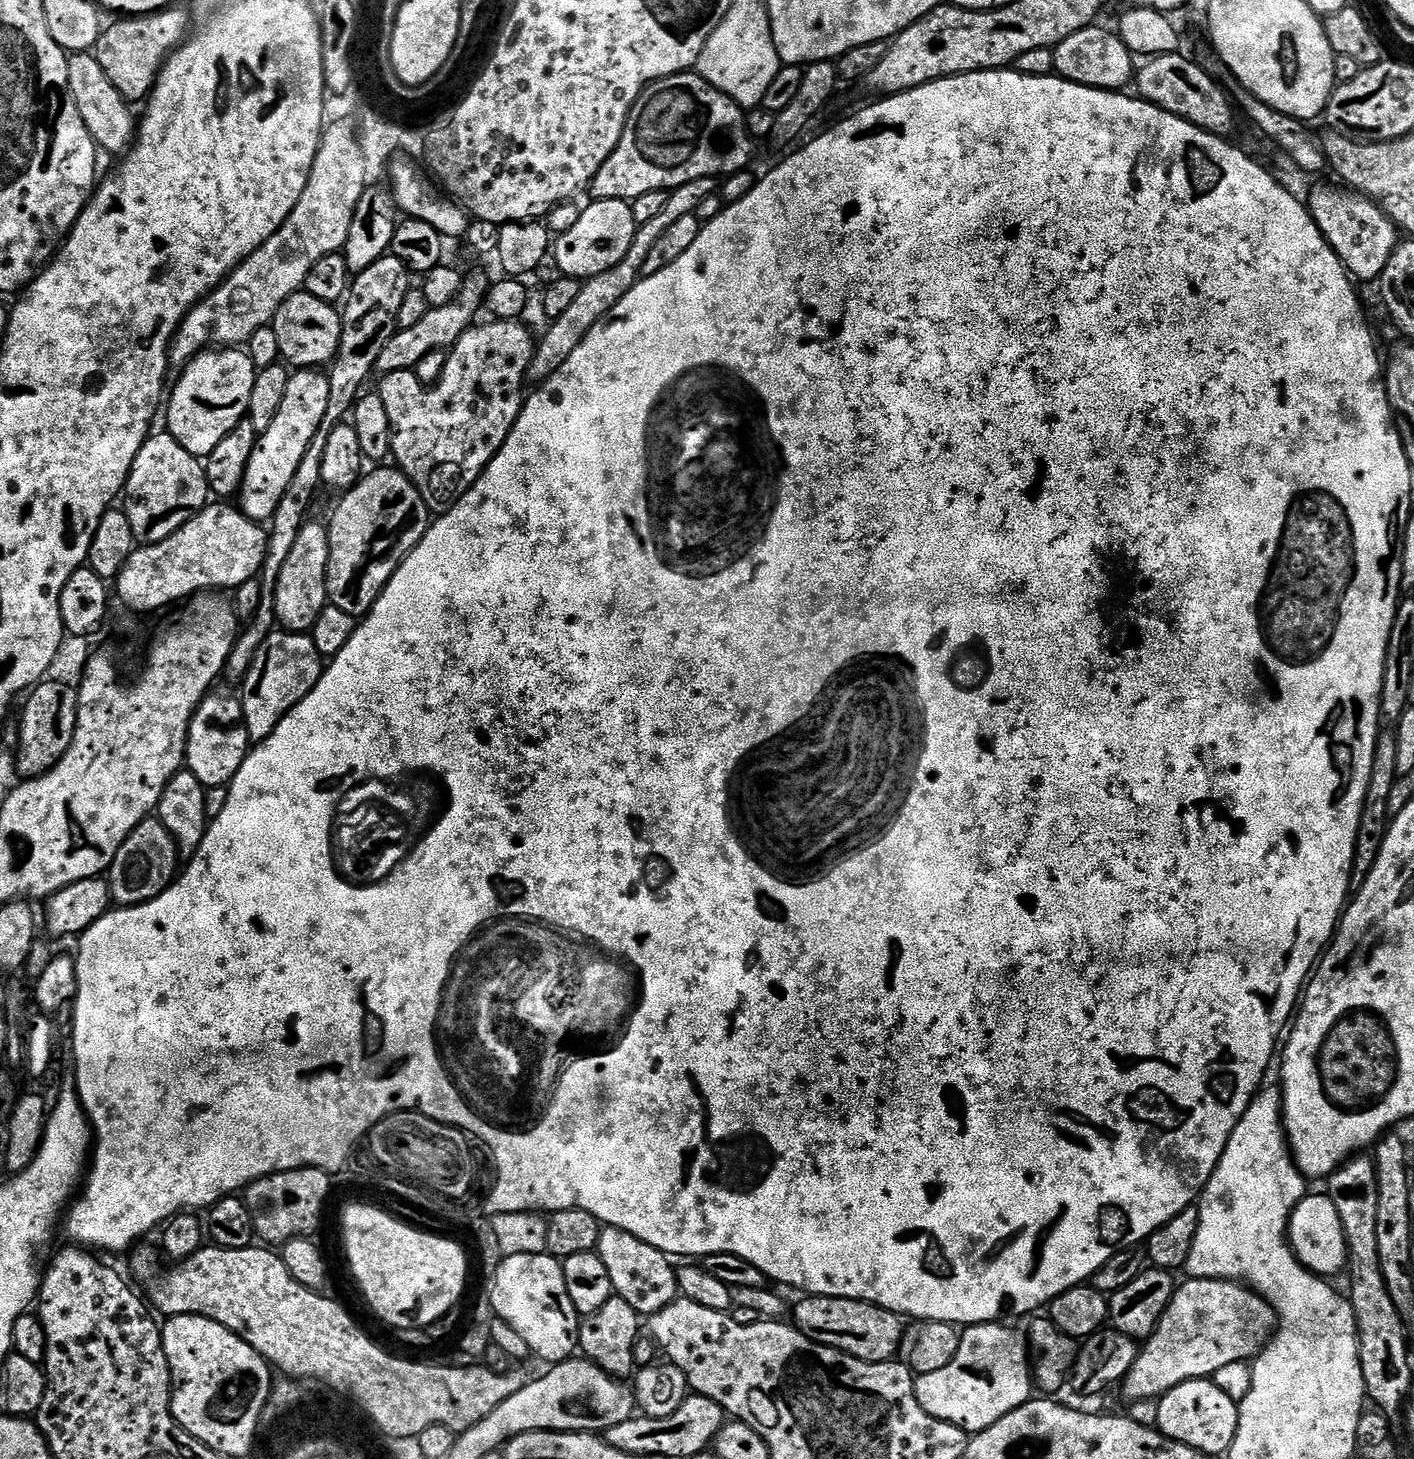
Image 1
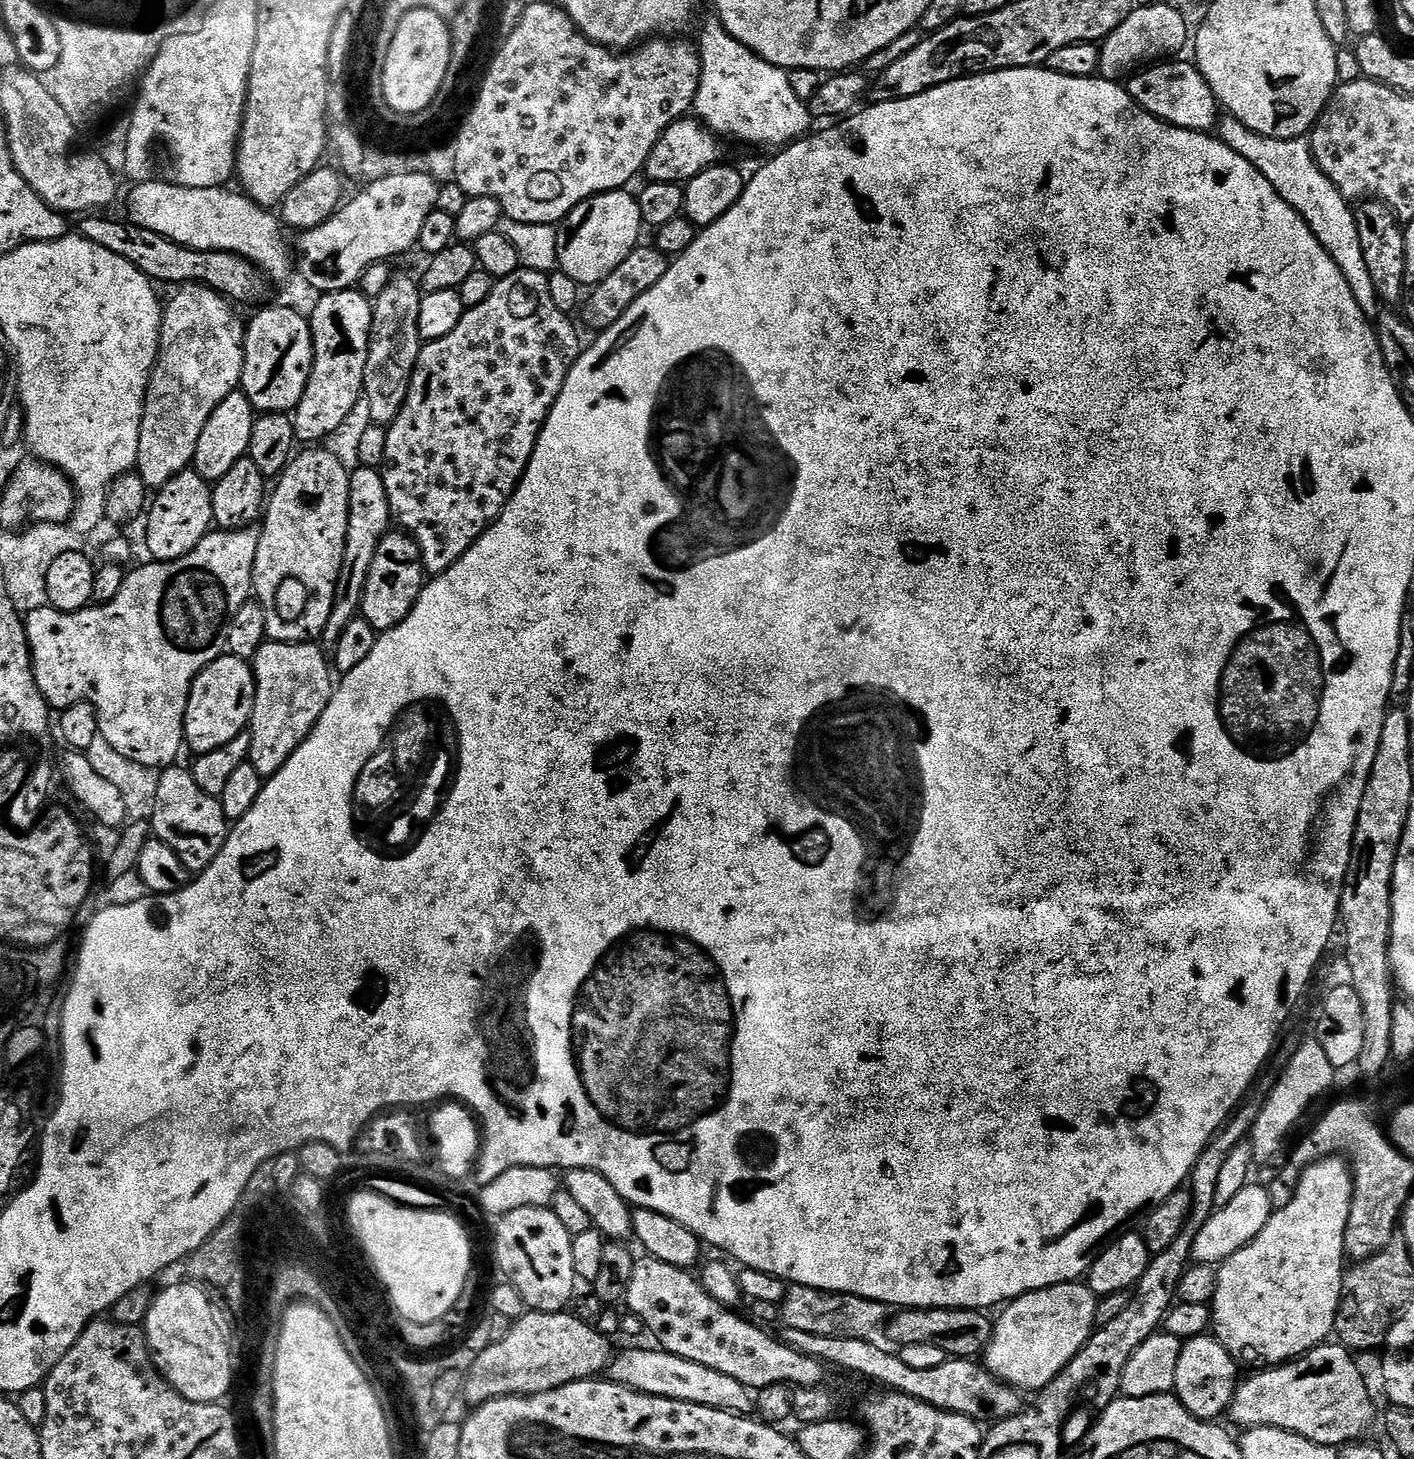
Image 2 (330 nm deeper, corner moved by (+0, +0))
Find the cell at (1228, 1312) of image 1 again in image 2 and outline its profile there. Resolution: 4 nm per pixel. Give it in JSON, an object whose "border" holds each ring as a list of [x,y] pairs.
{"border":[[[1321,1158],[1304,1169],[1296,1196],[1288,1206],[1273,1211],[1262,1234],[1219,1265],[1212,1295],[1211,1335],[1215,1336],[1237,1365],[1257,1364],[1257,1369],[1275,1368],[1325,1343],[1336,1331],[1336,1315],[1344,1293],[1344,1231],[1352,1205],[1352,1176],[1347,1159]]]}

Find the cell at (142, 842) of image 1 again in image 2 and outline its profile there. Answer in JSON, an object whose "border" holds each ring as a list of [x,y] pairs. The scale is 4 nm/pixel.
{"border":[[[169,766],[160,773],[158,794],[154,799],[151,823],[151,835],[166,842],[170,850],[178,856],[190,874],[199,874],[218,858],[218,850],[226,842],[230,831],[230,822],[222,810],[217,797],[206,794],[198,782],[194,782],[187,767]]]}

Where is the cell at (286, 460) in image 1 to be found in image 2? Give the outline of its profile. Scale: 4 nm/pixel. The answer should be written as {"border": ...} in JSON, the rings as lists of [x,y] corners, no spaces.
{"border":[[[360,290],[325,292],[318,302],[312,318],[312,373],[306,382],[306,394],[298,402],[292,421],[296,427],[296,439],[301,445],[312,446],[327,441],[338,426],[349,417],[364,391],[363,372],[366,370],[368,336],[371,334],[373,301]]]}

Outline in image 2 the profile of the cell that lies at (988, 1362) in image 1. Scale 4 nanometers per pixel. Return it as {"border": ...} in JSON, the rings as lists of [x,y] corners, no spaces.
{"border":[[[1084,1282],[1059,1284],[1019,1296],[1001,1311],[1005,1312],[1000,1317],[995,1317],[992,1337],[982,1353],[984,1367],[990,1374],[996,1376],[997,1380],[1001,1380],[1003,1384],[1009,1384],[1011,1388],[1015,1388],[1021,1393],[1039,1393],[1040,1389],[1047,1386],[1084,1349],[1085,1342],[1091,1338],[1097,1327],[1097,1303],[1097,1296]]]}

